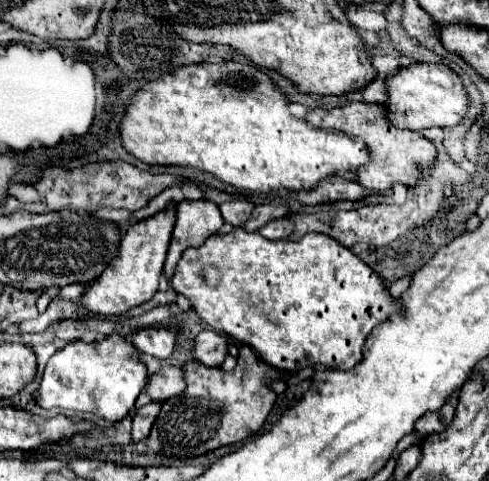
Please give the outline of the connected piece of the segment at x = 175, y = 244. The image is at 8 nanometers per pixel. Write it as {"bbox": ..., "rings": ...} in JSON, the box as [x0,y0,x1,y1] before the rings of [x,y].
{"bbox":[163,201,223,279],"rings":[[[181,201],[177,203],[177,221],[171,235],[171,245],[167,251],[163,277],[171,279],[181,259],[181,253],[187,247],[199,247],[207,237],[217,233],[223,225],[219,207],[213,201]]]}

